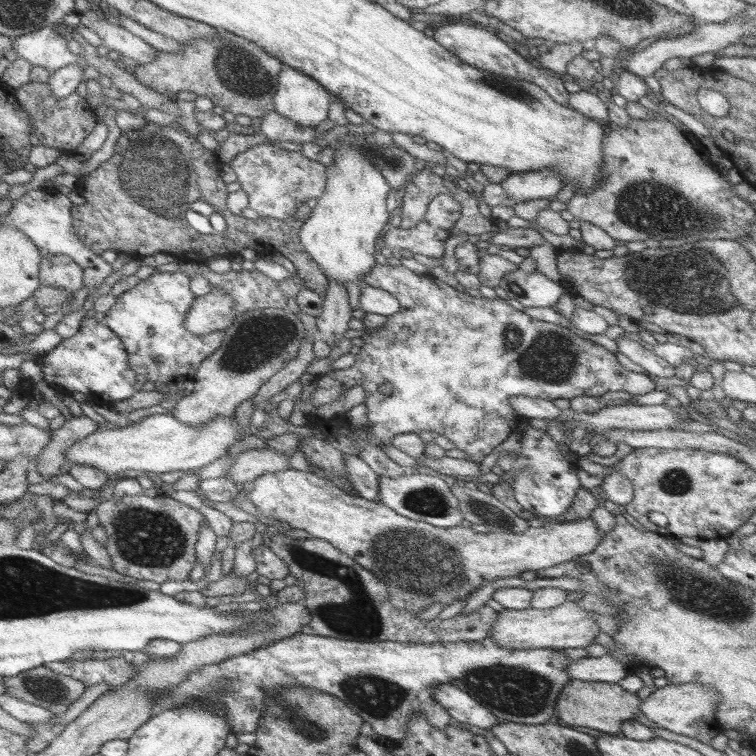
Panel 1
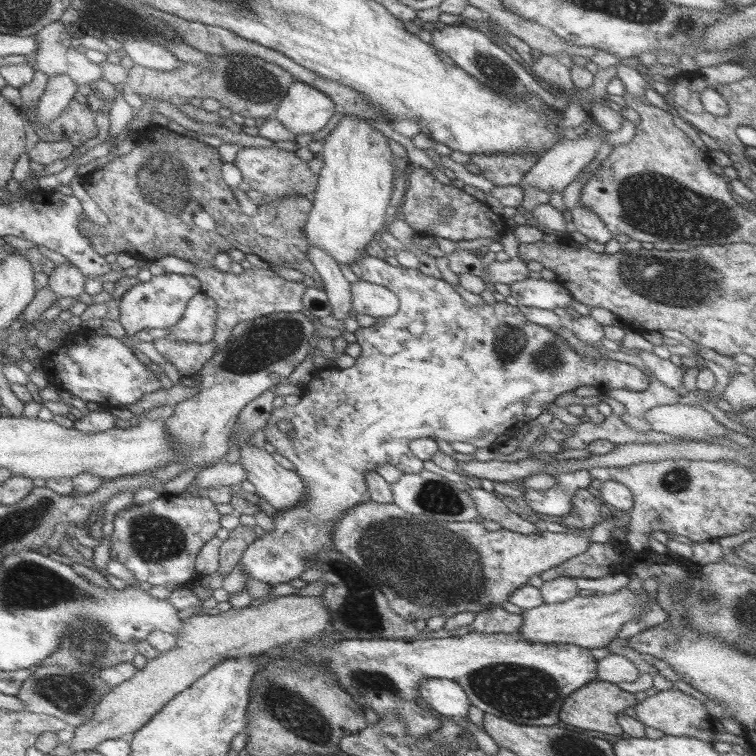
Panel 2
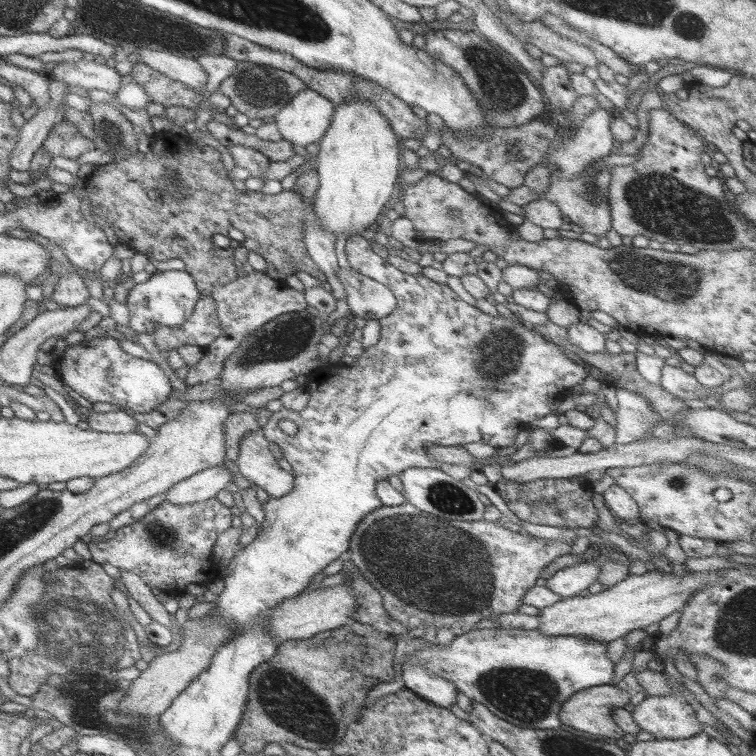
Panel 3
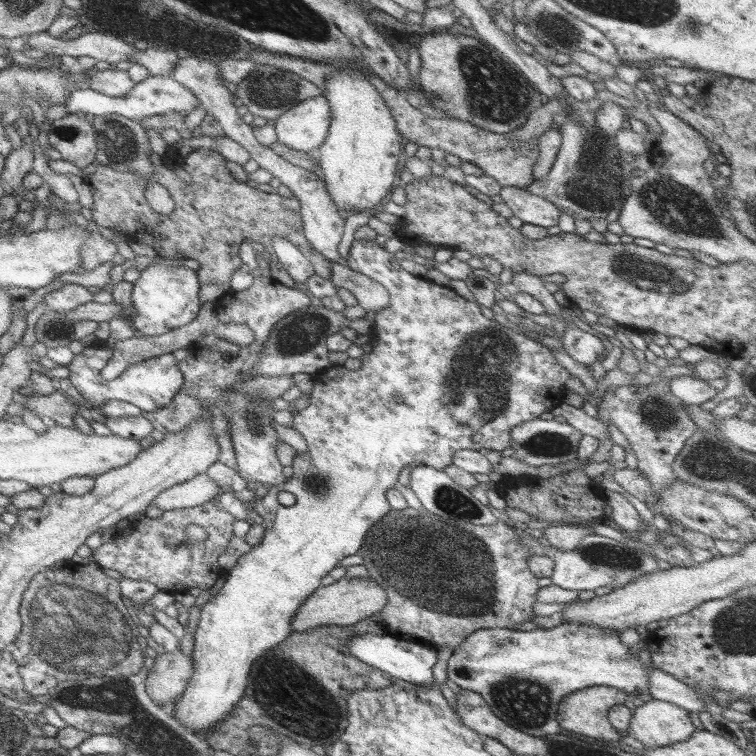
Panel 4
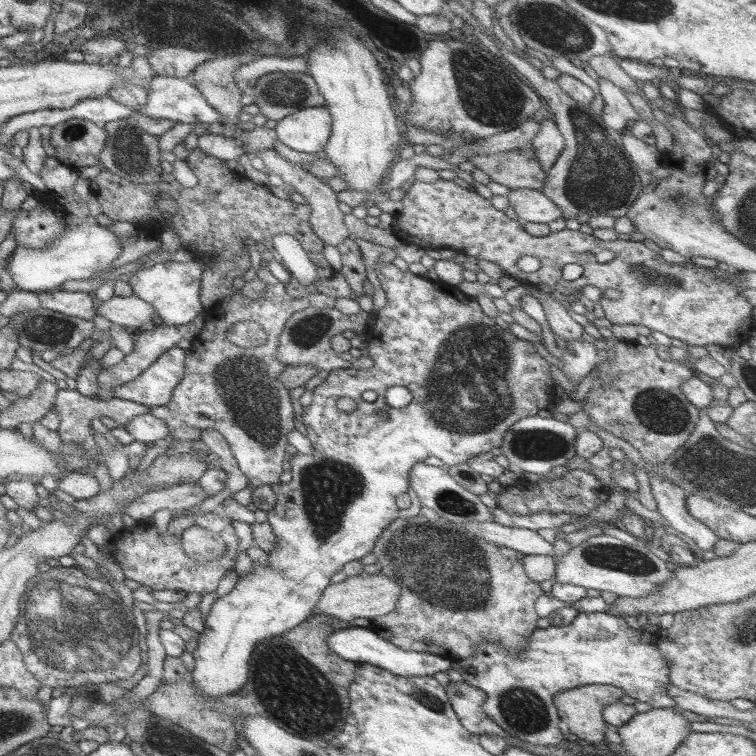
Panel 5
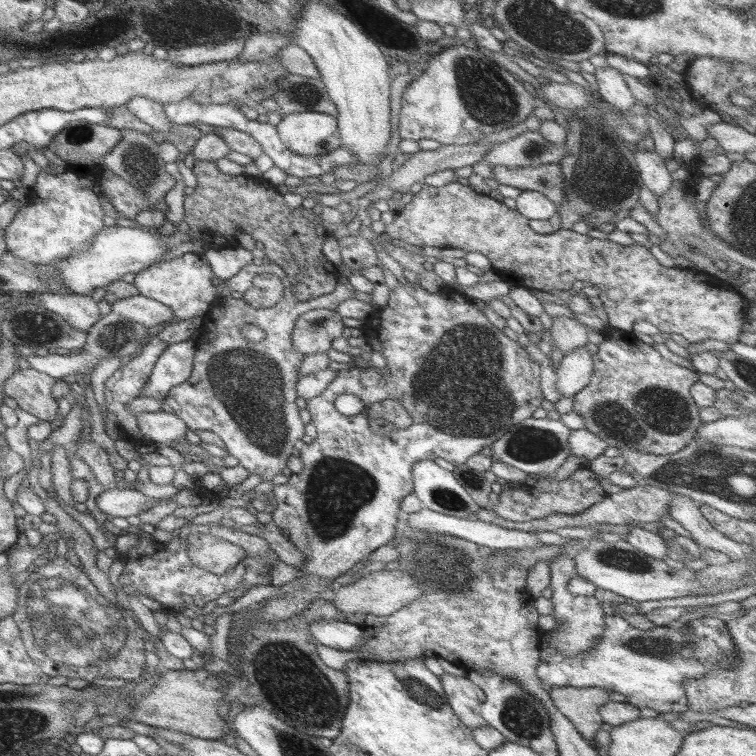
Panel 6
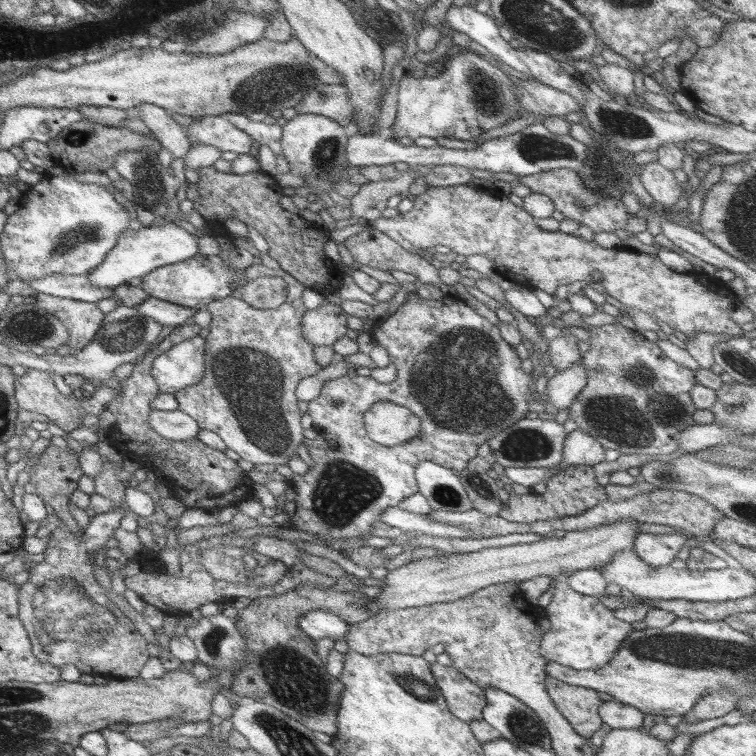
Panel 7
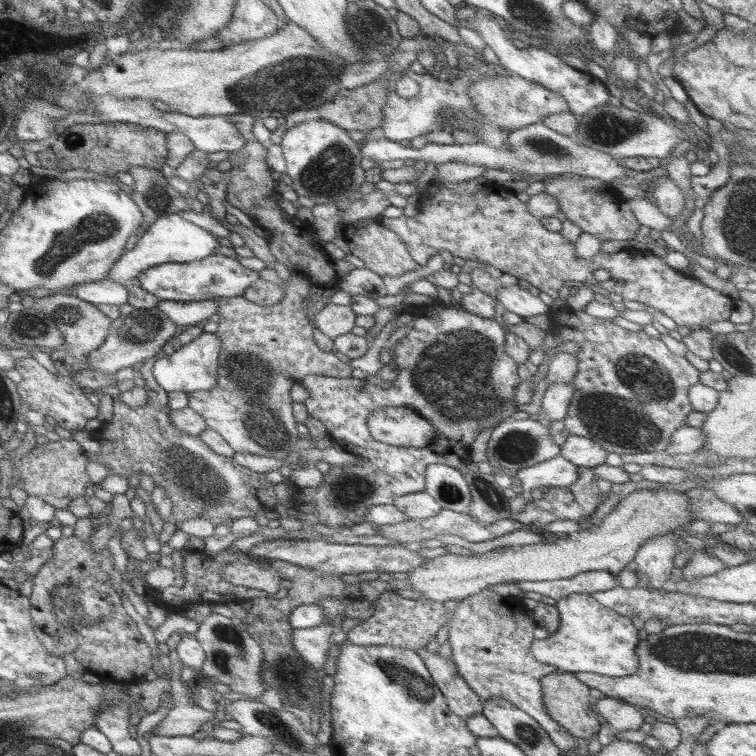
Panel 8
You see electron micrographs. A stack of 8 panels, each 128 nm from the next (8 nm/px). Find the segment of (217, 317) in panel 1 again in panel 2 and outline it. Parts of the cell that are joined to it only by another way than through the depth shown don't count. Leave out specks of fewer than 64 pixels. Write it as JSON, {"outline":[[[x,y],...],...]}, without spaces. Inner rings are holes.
{"outline":[[[202,292],[194,294],[188,301],[181,318],[173,326],[163,330],[149,330],[153,338],[166,338],[175,342],[205,344],[214,335],[216,306]]]}

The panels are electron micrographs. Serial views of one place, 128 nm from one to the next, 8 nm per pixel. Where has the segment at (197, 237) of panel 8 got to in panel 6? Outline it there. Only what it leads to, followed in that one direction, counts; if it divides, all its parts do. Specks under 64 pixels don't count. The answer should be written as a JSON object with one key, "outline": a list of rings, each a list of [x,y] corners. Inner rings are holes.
{"outline":[[[113,225],[103,226],[95,239],[88,244],[87,250],[58,260],[53,267],[56,275],[66,284],[75,295],[90,296],[96,288],[103,288],[116,280],[121,280],[125,274],[137,274],[155,263],[159,263],[170,246],[166,246],[159,238],[138,228],[123,228]]]}

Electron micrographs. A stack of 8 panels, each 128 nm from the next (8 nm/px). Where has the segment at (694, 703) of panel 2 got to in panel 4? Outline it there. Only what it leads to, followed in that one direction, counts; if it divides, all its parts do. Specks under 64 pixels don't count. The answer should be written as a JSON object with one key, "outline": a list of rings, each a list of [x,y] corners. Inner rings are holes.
{"outline":[[[652,699],[632,710],[626,732],[645,749],[687,740],[695,730],[687,711]]]}

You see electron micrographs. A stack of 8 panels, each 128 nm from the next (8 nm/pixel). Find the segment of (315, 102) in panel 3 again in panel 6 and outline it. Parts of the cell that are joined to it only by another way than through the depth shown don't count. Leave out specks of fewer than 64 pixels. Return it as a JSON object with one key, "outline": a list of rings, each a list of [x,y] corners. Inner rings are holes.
{"outline":[[[321,112],[282,116],[275,126],[282,145],[297,156],[323,156],[340,146],[335,117]]]}

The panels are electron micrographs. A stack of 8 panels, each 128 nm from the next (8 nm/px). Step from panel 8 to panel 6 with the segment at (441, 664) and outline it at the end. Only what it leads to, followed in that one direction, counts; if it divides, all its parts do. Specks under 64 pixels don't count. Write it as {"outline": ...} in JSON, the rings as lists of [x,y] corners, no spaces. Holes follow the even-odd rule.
{"outline":[[[449,673],[441,674],[439,680],[444,700],[461,724],[471,730],[485,725],[485,721],[478,712],[483,703],[484,694],[476,684],[473,684],[465,675],[453,676]]]}

